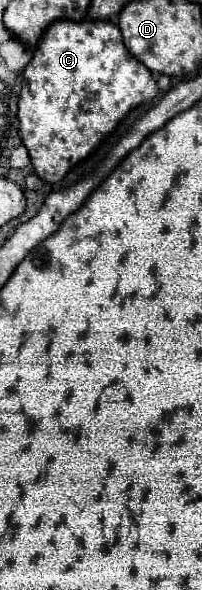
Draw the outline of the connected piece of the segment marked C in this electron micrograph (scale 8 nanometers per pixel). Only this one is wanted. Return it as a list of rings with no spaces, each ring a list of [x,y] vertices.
[[[56,20],[52,22],[34,48],[30,64],[22,72],[22,90],[18,100],[20,138],[28,148],[36,174],[46,182],[60,182],[66,172],[86,158],[106,134],[128,114],[128,110],[150,102],[158,94],[152,72],[136,60],[124,46],[122,32],[108,20]]]

